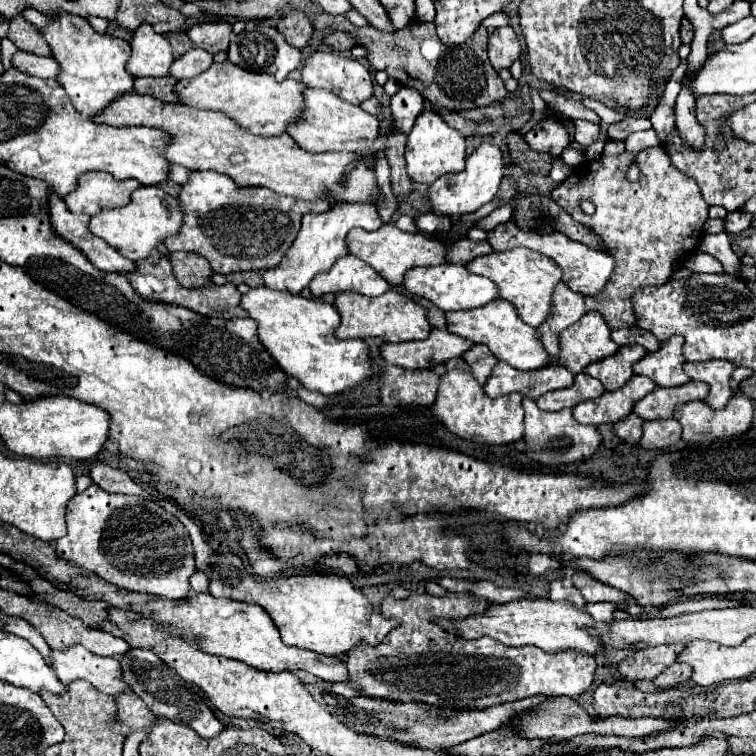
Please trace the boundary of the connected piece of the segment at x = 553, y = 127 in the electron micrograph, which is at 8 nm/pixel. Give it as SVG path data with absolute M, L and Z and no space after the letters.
M545 117L529 133L525 133L525 141L535 151L547 151L547 153L559 157L561 151L569 145L569 133L559 119Z

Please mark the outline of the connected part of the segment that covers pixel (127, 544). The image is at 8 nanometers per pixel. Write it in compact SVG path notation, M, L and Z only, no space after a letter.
M97 485L75 493L67 505L67 535L55 541L59 557L123 589L167 599L187 597L195 557L183 523L151 499L107 493Z

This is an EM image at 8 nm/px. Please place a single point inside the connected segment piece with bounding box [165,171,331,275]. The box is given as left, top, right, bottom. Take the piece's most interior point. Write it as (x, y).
(235, 228)

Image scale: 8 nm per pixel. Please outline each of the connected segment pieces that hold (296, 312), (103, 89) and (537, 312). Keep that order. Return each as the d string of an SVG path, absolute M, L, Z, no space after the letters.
M267 287L251 289L247 295L243 295L241 305L249 311L249 317L257 321L259 339L263 339L267 351L279 361L279 367L309 391L335 395L343 393L345 389L359 387L373 377L367 343L363 339L335 337L341 317L333 305L291 295L287 291L271 291Z
M55 15L55 23L41 29L45 41L49 43L53 57L61 63L61 73L57 81L63 85L71 97L75 109L87 117L97 117L105 107L109 107L119 95L131 93L135 77L127 71L127 61L131 57L131 45L123 39L111 37L107 33L97 33L87 19L75 15Z
M509 249L509 251L495 251L483 257L477 257L467 265L471 273L489 277L499 287L499 297L511 301L525 323L531 323L533 327L539 327L547 315L551 313L553 303L553 291L559 281L563 281L563 269L555 265L549 257L543 257L541 253L535 253L531 249Z

